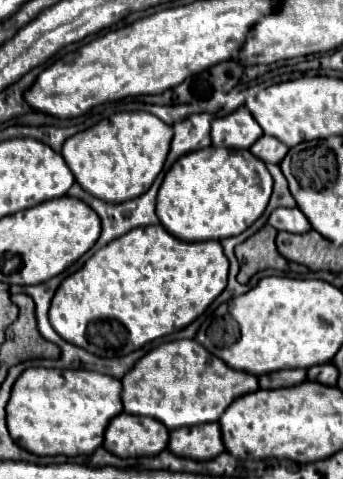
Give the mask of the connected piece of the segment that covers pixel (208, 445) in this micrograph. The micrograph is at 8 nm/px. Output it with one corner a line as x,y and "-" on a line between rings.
210,422
206,426
184,426
182,430
172,430
168,450
192,460
212,460
226,450
220,424

